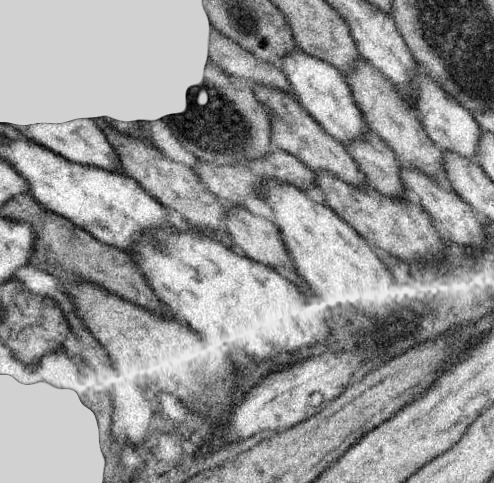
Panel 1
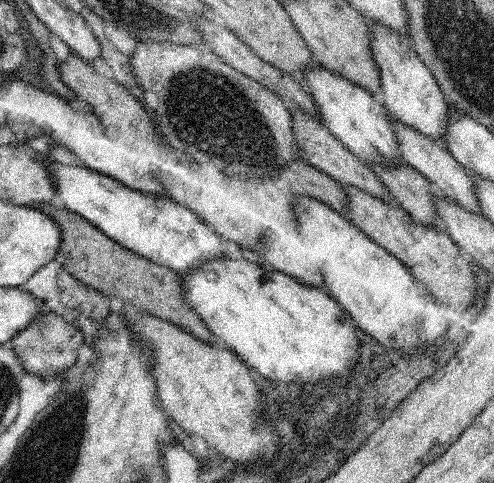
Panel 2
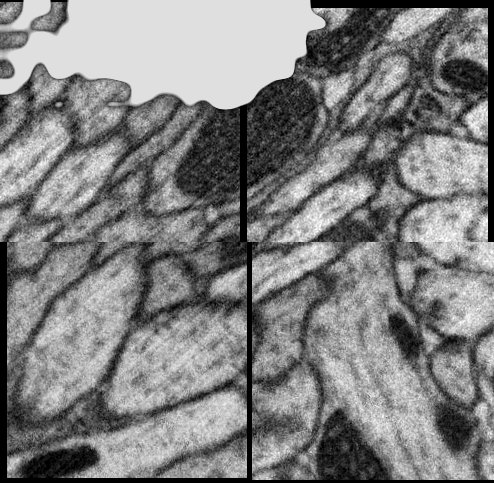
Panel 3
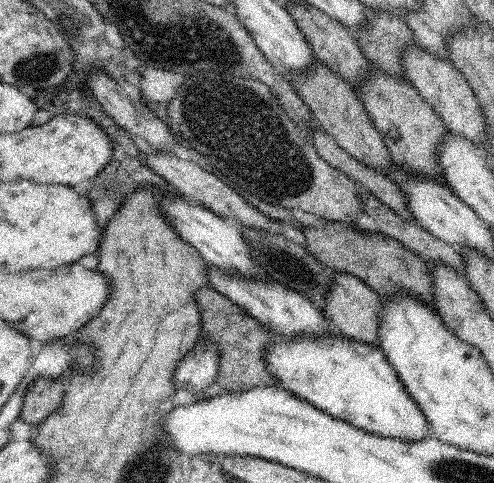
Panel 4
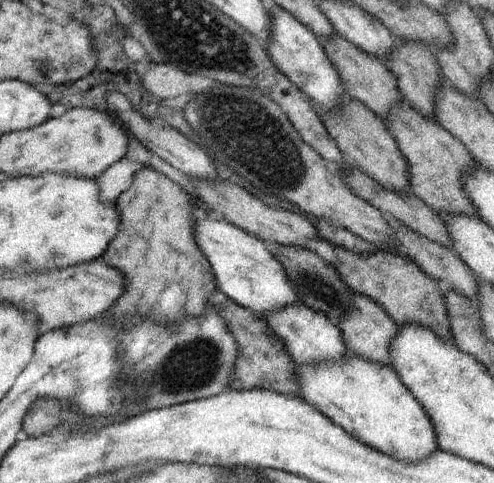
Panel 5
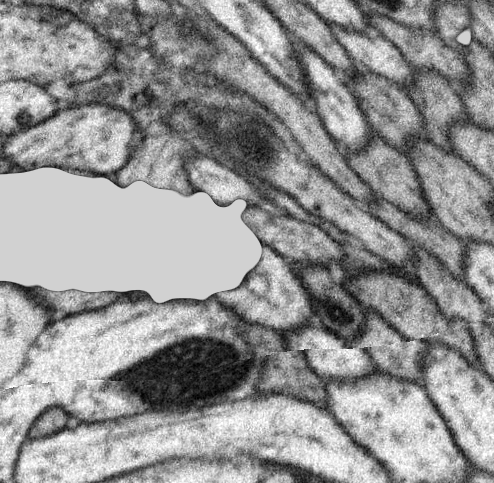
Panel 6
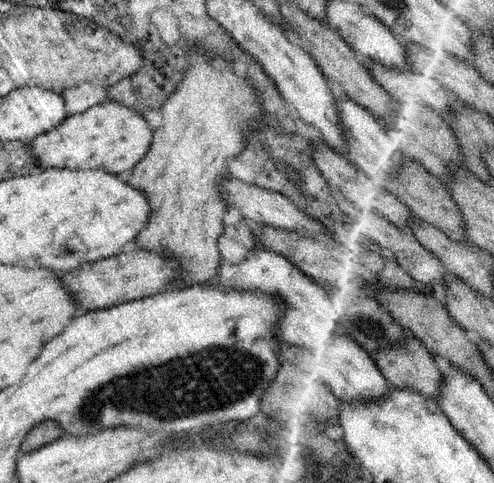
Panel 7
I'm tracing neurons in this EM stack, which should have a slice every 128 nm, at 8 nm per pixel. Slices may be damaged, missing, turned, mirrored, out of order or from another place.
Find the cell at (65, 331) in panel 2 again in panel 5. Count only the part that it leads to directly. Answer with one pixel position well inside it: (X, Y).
(44, 417)

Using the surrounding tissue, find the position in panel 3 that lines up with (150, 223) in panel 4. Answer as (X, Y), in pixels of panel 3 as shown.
(336, 230)

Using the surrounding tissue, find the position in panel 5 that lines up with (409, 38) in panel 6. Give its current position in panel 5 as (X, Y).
(416, 37)

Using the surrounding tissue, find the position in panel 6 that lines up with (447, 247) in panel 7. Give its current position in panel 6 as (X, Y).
(438, 253)

